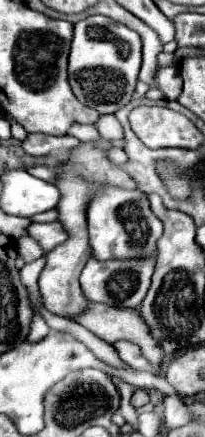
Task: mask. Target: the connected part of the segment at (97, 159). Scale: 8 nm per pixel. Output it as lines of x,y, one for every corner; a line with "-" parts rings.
81,142
77,148
71,148
65,162
61,162
55,170
59,170
59,182
55,182
55,186
59,186
61,192
61,200
56,207
58,221
68,232
68,238
49,254
45,254
47,264
39,276
39,292
43,298
43,306
49,312
71,318
79,314
87,304
79,288
79,274
87,264
87,258
91,258
91,246
87,242
87,220
83,216
87,214
87,198
91,198
91,190
95,190
97,184
119,186
127,190
135,190
137,186
131,182
129,174
121,166
107,158
107,152
99,148
97,142

